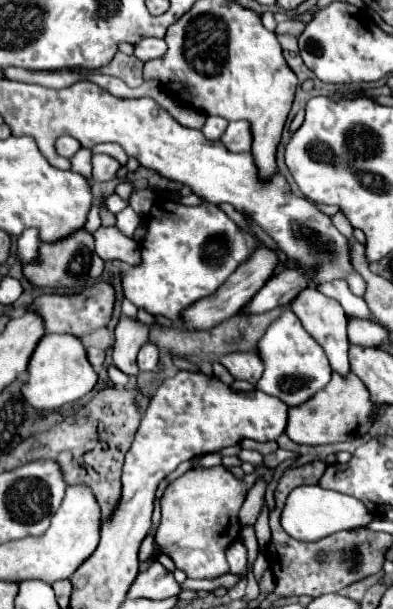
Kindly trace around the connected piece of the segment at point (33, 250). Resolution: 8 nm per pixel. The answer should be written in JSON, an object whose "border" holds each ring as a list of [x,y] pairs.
{"border":[[[26,229],[16,239],[16,257],[18,257],[22,267],[28,265],[28,263],[36,263],[38,261],[38,245],[40,245],[38,229]]]}

